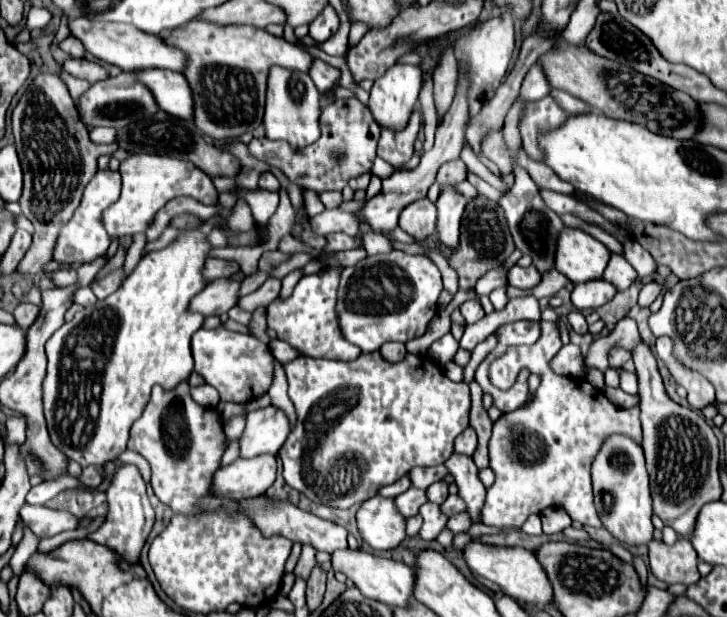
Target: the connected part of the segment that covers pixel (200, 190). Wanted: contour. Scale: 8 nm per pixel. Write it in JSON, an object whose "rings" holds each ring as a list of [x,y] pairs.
{"rings":[[[134,154],[120,162],[118,172],[122,176],[122,194],[110,208],[104,210],[104,216],[100,218],[108,236],[134,236],[138,232],[146,232],[152,226],[156,212],[176,196],[192,196],[202,204],[216,206],[220,218],[228,218],[232,214],[232,210],[220,208],[218,190],[214,188],[212,180],[188,160],[156,154]]]}

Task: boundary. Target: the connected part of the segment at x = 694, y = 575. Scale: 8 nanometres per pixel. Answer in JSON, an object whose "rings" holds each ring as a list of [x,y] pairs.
{"rings":[[[680,538],[676,544],[668,546],[664,542],[652,540],[648,544],[650,548],[650,570],[652,574],[670,584],[696,584],[700,580],[698,574],[698,554],[690,540]]]}

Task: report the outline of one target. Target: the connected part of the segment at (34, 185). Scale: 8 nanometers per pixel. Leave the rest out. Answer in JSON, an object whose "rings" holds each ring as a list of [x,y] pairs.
{"rings":[[[38,74],[28,84],[24,96],[20,98],[18,106],[12,112],[12,132],[14,132],[22,172],[24,172],[24,188],[22,188],[22,196],[20,196],[20,208],[22,208],[22,214],[34,226],[32,244],[30,244],[26,256],[22,258],[22,262],[16,268],[18,274],[28,276],[28,274],[42,272],[44,266],[52,260],[52,250],[54,250],[60,228],[72,218],[74,210],[80,204],[80,198],[82,198],[82,192],[84,192],[86,184],[90,182],[90,178],[98,170],[96,158],[100,154],[112,154],[116,150],[116,144],[96,146],[96,144],[90,142],[86,126],[76,116],[76,108],[74,108],[74,102],[70,98],[70,92],[68,92],[66,84],[60,80],[60,76],[56,76],[56,74]]]}

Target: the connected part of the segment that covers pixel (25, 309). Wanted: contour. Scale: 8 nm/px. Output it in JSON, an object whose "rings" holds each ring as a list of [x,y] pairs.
{"rings":[[[20,302],[16,308],[14,308],[14,318],[16,318],[16,324],[20,326],[20,328],[30,328],[32,324],[34,324],[34,320],[36,320],[36,316],[38,316],[38,312],[40,312],[40,306],[34,306],[34,304],[26,304],[26,302]]]}

